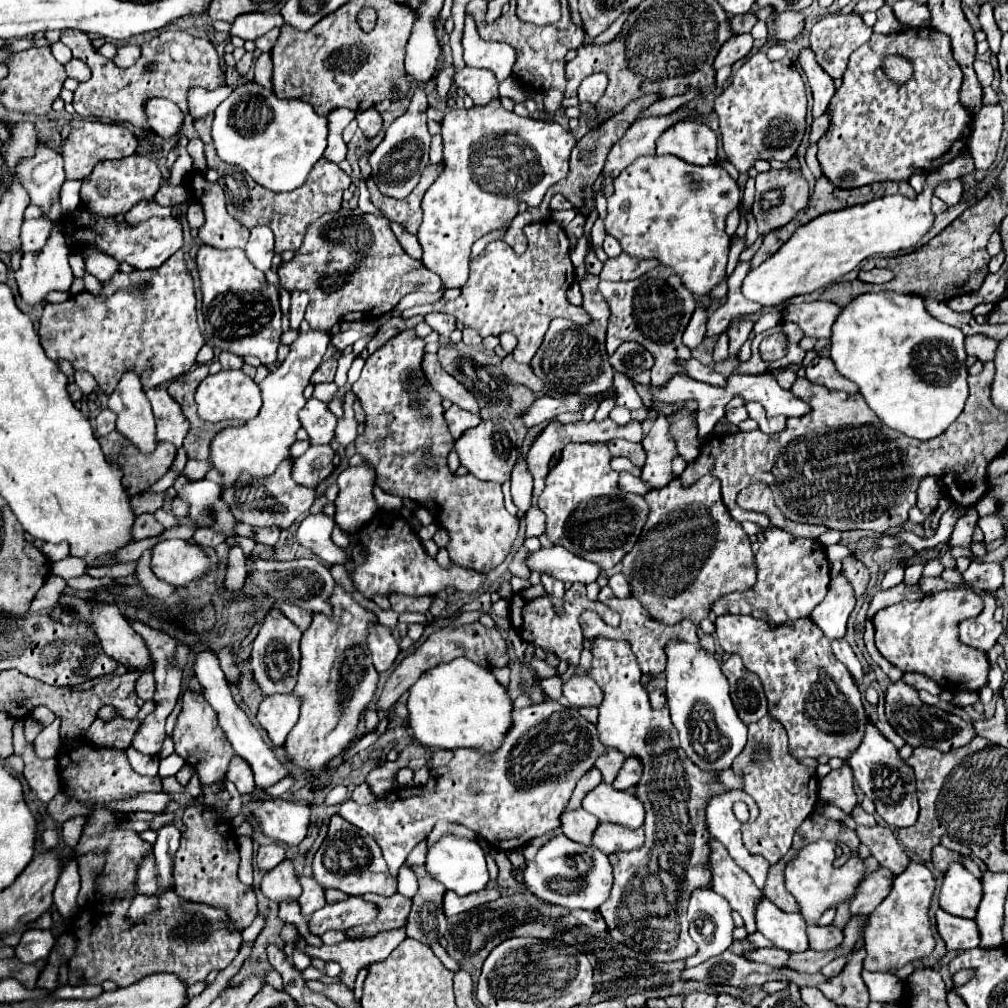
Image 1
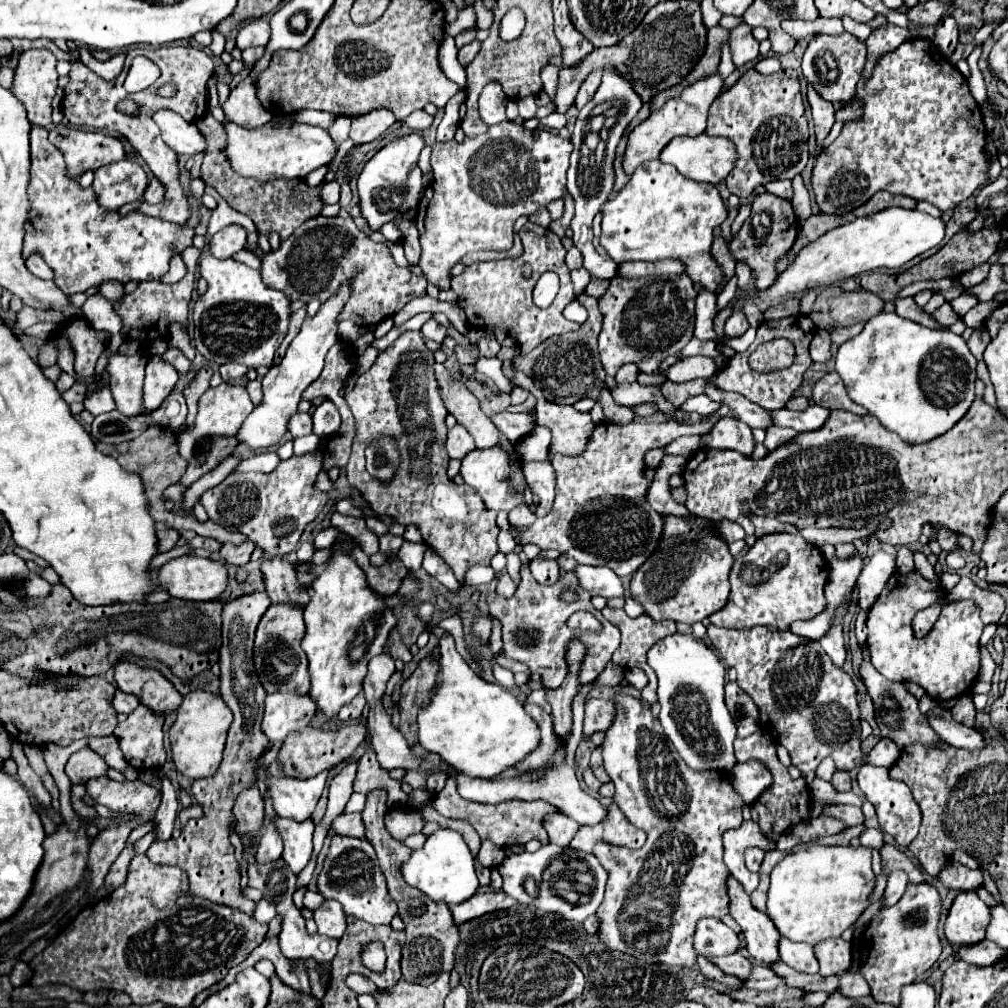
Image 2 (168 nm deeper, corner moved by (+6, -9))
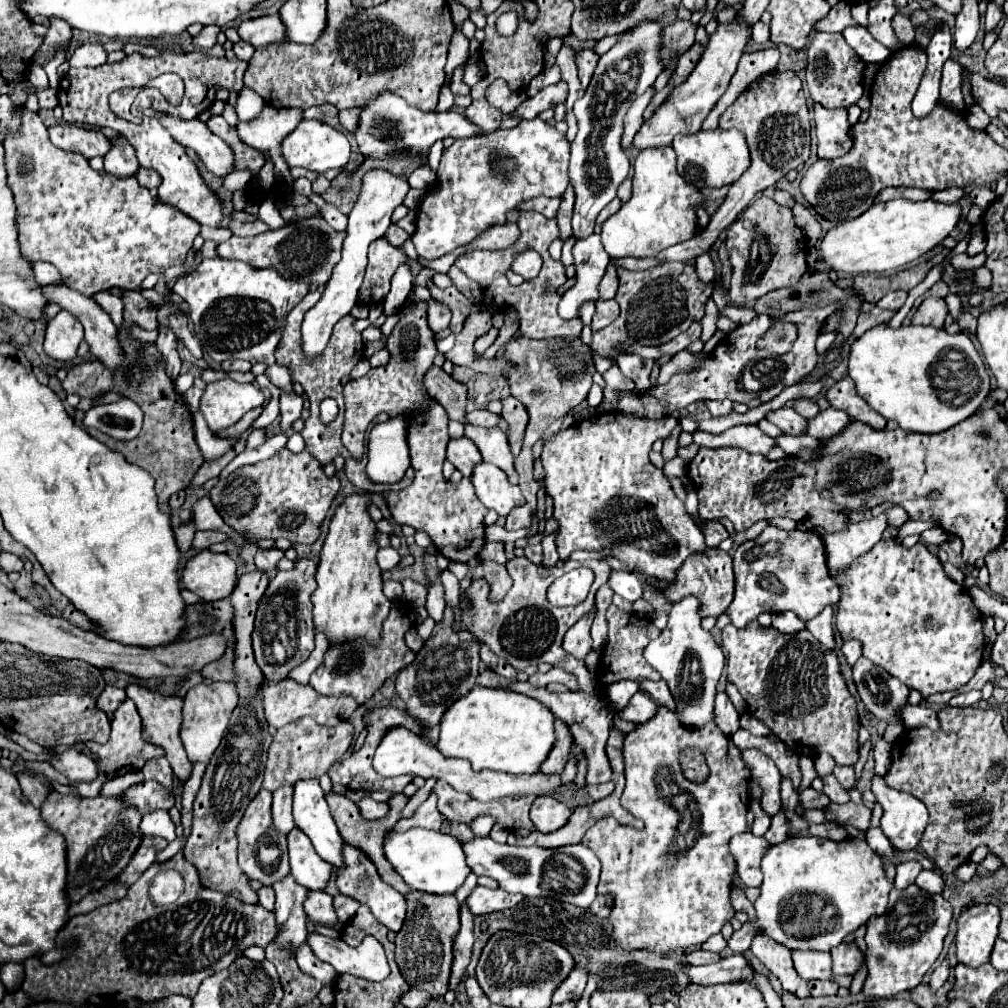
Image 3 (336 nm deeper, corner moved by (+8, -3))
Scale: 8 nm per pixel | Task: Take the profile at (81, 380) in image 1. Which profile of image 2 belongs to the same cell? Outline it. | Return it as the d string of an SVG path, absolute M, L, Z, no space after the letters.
M60 347L60 355L58 355L58 365L62 371L66 371L68 375L76 375L74 373L74 363L72 363L74 355L72 355L72 347Z

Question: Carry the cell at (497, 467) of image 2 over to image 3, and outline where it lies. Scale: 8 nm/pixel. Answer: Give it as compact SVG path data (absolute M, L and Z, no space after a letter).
M486 461L474 465L472 485L480 503L498 515L508 515L516 505L524 505L520 485L510 483L508 475L502 469L488 465Z

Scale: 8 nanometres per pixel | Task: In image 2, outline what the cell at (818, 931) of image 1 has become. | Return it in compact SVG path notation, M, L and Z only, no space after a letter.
M826 939L814 947L820 961L820 975L840 975L852 965L852 945L842 939Z

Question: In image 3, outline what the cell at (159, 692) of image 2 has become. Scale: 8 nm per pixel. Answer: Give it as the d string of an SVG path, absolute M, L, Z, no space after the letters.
M130 683L126 687L126 695L136 703L138 707L138 713L142 717L142 737L154 745L160 745L164 747L166 751L166 759L170 761L172 765L172 771L174 775L180 779L180 781L186 781L190 777L190 771L192 771L192 763L188 761L186 753L184 753L184 747L182 747L182 741L180 741L180 723L182 723L182 697L176 697L176 695L164 695L160 691L150 691L148 687L142 687L142 685L134 685Z

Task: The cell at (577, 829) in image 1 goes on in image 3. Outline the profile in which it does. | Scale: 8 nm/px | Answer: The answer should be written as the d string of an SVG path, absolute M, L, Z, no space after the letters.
M536 797L532 805L532 821L540 833L552 833L566 825L572 811L554 797Z

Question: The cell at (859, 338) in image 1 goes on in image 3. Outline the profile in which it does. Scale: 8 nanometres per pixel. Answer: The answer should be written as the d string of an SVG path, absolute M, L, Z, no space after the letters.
M880 323L868 329L850 345L848 375L856 383L858 395L880 415L898 423L904 431L916 433L940 433L952 425L974 415L984 403L990 391L990 375L968 335L950 335L944 329L908 325L892 329L888 323Z

